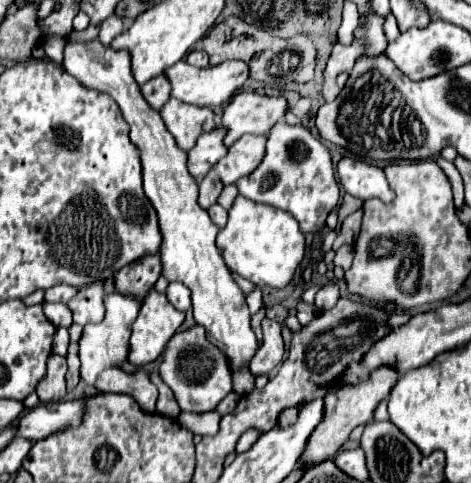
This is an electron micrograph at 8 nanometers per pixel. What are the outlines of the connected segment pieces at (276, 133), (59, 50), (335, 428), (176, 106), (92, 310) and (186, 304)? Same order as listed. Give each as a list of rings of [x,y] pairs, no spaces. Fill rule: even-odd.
[[[279,120],[267,134],[267,146],[261,166],[253,170],[251,176],[237,180],[239,194],[261,204],[269,204],[283,212],[289,212],[297,222],[303,234],[315,234],[325,228],[325,218],[337,206],[341,190],[335,180],[333,162],[329,150],[313,138],[313,134],[303,126],[289,126]],[[287,140],[305,140],[305,148],[299,150],[293,142]]]
[[[46,36],[41,41],[45,55],[51,61],[62,65],[65,38],[60,36]]]
[[[379,366],[375,372],[371,372],[369,378],[341,384],[335,392],[329,392],[325,396],[325,416],[323,416],[321,424],[313,430],[313,434],[307,442],[307,450],[301,456],[297,466],[315,466],[317,462],[333,456],[341,448],[341,444],[349,438],[353,428],[363,426],[369,420],[373,420],[373,412],[375,412],[377,404],[389,396],[397,378],[399,378],[399,372],[393,366]]]
[[[171,98],[159,110],[159,114],[161,114],[167,130],[173,134],[177,146],[183,148],[185,152],[189,152],[193,148],[193,144],[197,142],[197,138],[203,132],[211,132],[217,126],[215,114],[209,108],[185,104],[175,98]]]
[[[89,284],[85,288],[81,288],[77,292],[77,296],[73,296],[73,300],[67,302],[71,314],[73,314],[73,322],[79,326],[85,326],[89,322],[99,322],[105,314],[103,308],[103,284]]]
[[[171,282],[169,288],[167,288],[167,298],[169,302],[181,310],[181,312],[187,312],[191,308],[191,296],[189,296],[189,290],[181,284],[181,282]]]

